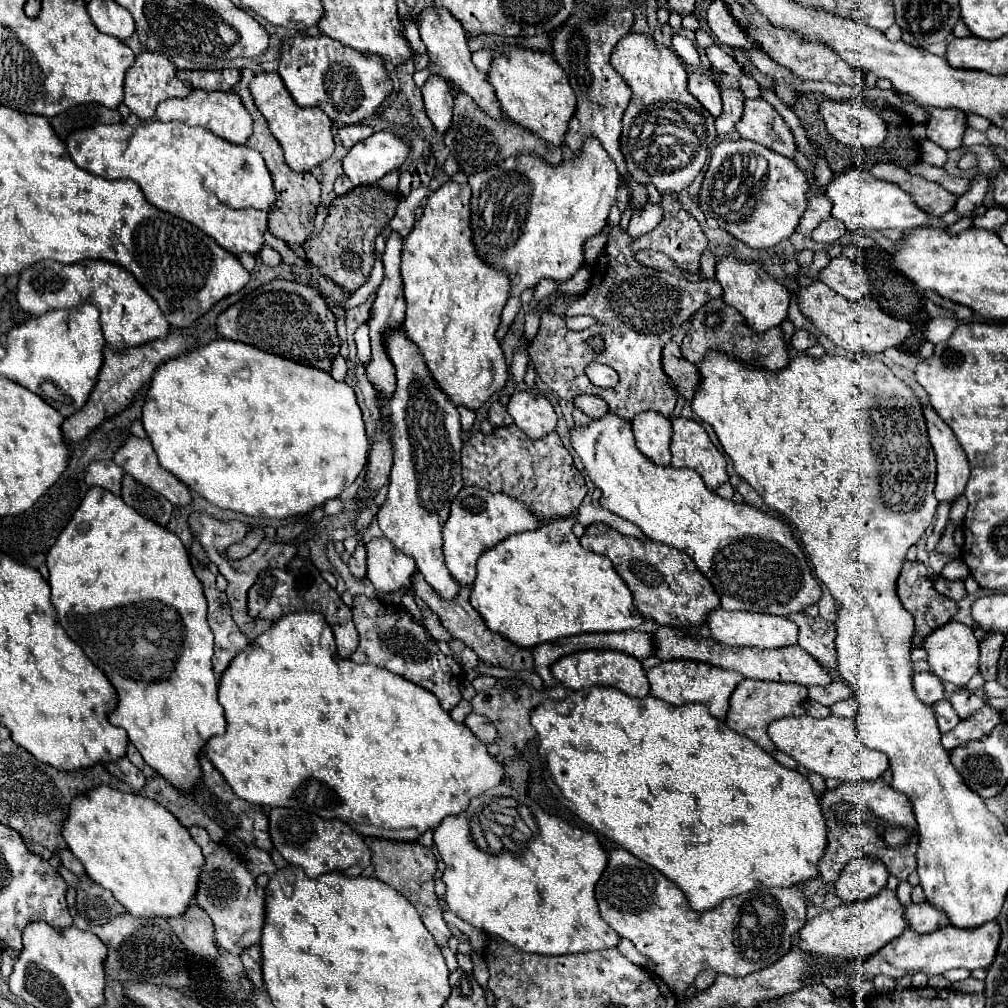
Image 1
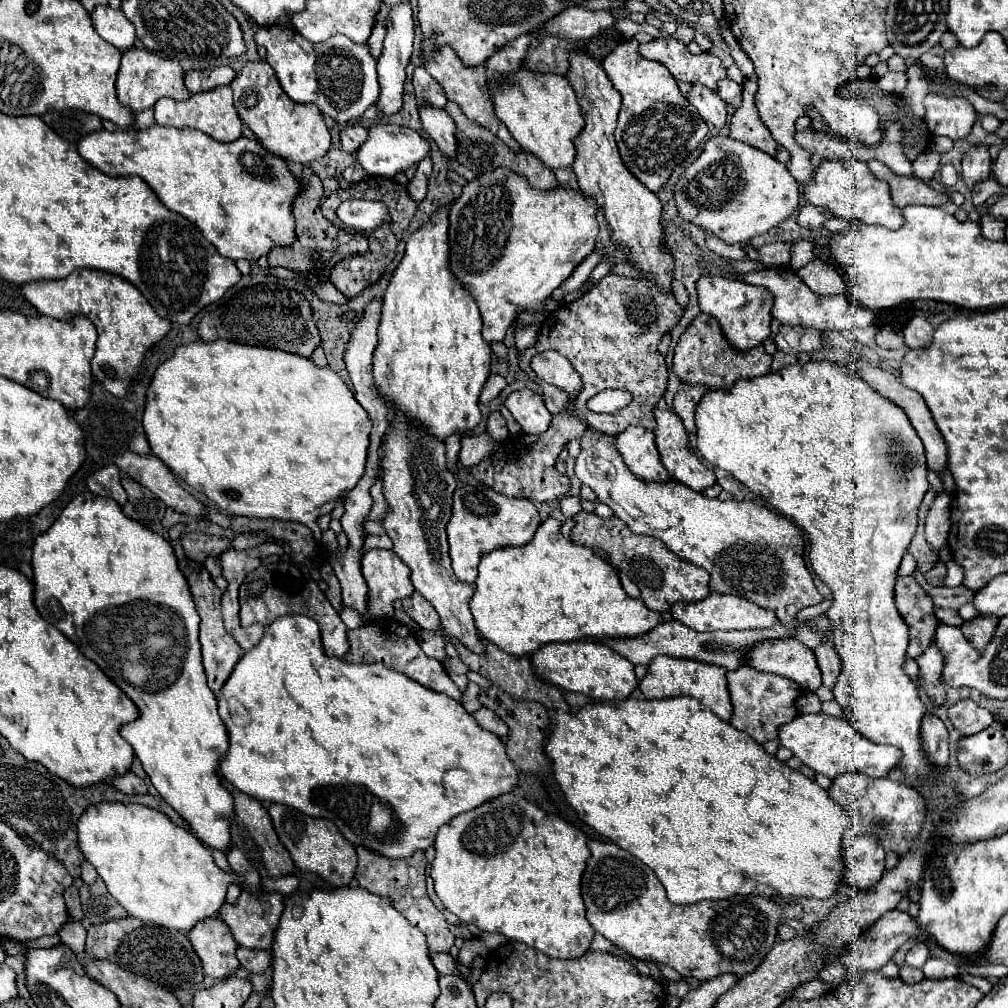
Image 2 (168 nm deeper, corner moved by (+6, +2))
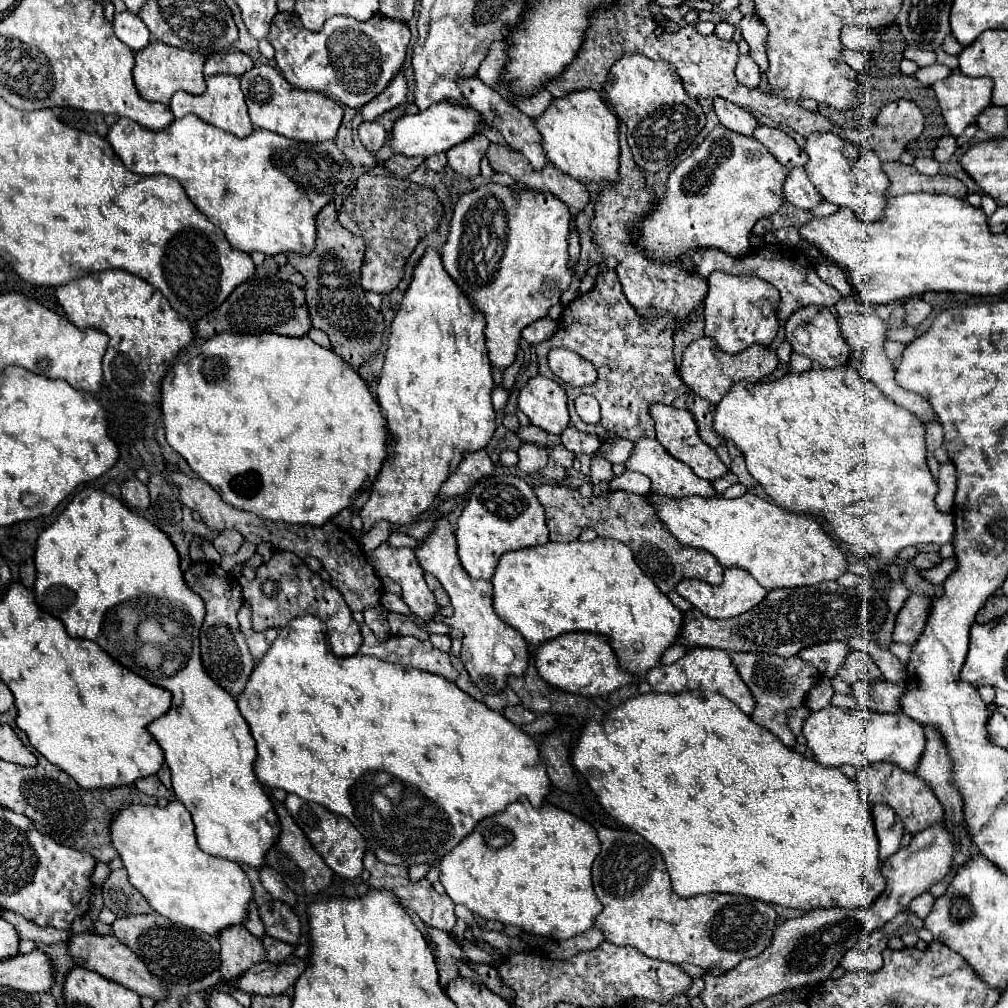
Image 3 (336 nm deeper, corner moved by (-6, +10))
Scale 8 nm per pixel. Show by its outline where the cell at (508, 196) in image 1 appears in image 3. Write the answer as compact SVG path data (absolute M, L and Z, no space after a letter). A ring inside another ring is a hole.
M489 183L459 199L451 219L451 233L441 249L441 261L459 289L471 299L473 309L485 317L485 345L493 367L507 369L515 361L521 345L521 331L533 321L545 317L549 307L557 305L561 293L569 287L573 275L567 267L569 221L569 209L565 209L557 197L533 193L525 187L523 191L513 191Z

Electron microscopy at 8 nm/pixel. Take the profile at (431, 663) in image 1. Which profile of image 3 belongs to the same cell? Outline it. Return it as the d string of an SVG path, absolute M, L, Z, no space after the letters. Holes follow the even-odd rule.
M361 625L361 633L363 633L363 645L359 651L363 655L373 655L389 663L443 675L449 681L457 681L459 677L457 669L451 665L449 653L433 649L431 643L421 643L415 637L389 637L389 641L379 643L367 625Z

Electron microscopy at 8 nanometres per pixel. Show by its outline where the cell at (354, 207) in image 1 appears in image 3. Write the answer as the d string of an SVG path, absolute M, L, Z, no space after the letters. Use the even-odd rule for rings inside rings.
M365 173L357 179L351 197L345 199L339 219L341 225L359 233L365 239L367 251L361 269L361 285L365 291L391 293L403 279L403 267L417 247L417 243L439 229L443 217L443 205L439 197L425 185L403 181L399 177ZM369 215L369 217L365 217ZM355 227L361 227L355 231Z

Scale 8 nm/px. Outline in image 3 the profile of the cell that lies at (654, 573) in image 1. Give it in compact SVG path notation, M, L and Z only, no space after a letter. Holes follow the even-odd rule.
M553 483L553 485L539 485L535 487L535 495L539 497L541 505L545 507L549 539L551 541L577 541L581 531L591 527L601 537L613 537L625 543L633 555L637 565L643 573L663 591L671 593L681 579L701 579L711 585L719 585L723 581L723 567L719 561L703 549L685 547L681 545L659 519L657 511L653 509L651 501L645 495L635 495L627 491L611 491L599 497L583 497L579 491L571 489L567 483Z

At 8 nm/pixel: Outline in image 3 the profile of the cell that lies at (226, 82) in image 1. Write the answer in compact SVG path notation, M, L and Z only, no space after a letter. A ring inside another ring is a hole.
M235 51L235 53L217 53L217 55L211 55L205 61L203 73L205 73L205 77L217 75L217 73L229 73L229 75L237 75L239 77L239 75L247 73L249 69L253 69L251 57L241 53L241 51Z

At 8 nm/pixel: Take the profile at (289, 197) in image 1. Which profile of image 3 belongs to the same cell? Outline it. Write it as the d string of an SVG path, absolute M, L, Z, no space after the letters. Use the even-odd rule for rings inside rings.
M329 203L317 217L317 243L311 255L289 253L289 263L305 277L305 301L309 307L309 317L313 327L325 331L331 339L331 347L339 357L351 363L355 369L365 365L383 345L385 339L385 321L383 315L373 309L367 299L361 283L361 265L363 265L365 245L363 239L349 233L337 221L335 203Z

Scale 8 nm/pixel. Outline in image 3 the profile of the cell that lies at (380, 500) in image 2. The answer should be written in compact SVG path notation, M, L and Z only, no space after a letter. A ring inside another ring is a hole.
M429 249L415 267L413 281L403 295L401 309L391 325L385 365L377 383L377 399L391 429L391 455L371 487L369 501L359 511L363 527L354 533L356 538L361 538L383 519L395 527L415 523L419 515L435 503L441 485L447 481L449 473L457 469L463 455L469 451L481 451L491 441L495 431L495 411L491 405L493 379L483 329L485 321L469 309L469 301L461 297L461 291L453 285L449 273L445 273L439 253Z

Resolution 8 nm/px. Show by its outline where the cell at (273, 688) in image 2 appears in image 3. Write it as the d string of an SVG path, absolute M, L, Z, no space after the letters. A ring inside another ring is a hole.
M313 615L295 617L279 631L279 637L273 643L273 649L269 649L269 653L253 669L253 673L249 677L249 685L247 685L245 693L241 693L241 697L237 699L237 705L239 705L241 715L249 723L251 735L257 741L257 761L255 761L257 779L265 787L285 789L287 793L295 793L301 799L315 801L315 803L323 805L331 813L347 817L353 823L353 827L363 835L363 839L367 841L367 847L383 863L403 865L403 867L413 867L419 863L437 863L447 853L451 853L473 831L473 827L481 819L501 813L509 803L513 803L521 797L527 797L533 807L541 807L545 803L549 789L551 789L551 781L547 777L545 763L541 761L541 755L539 755L539 745L525 731L521 731L521 727L513 725L509 719L505 719L501 713L489 709L485 703L475 701L471 695L467 695L455 683L447 681L441 675L431 675L431 673L409 669L403 665L393 665L393 663L387 663L387 661L381 661L375 657L367 657L367 655L337 659L327 647L325 623L321 623ZM373 805L379 809L381 815L373 815ZM389 813L397 821L399 831L389 831Z

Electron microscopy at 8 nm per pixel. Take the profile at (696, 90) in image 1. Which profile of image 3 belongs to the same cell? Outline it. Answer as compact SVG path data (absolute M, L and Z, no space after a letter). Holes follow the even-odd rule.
M715 99L713 101L713 107L715 107L715 113L717 113L721 125L725 125L727 129L731 129L735 133L741 133L741 135L751 137L753 131L755 131L755 127L759 125L757 119L749 111L741 109L739 105L733 105L729 101Z

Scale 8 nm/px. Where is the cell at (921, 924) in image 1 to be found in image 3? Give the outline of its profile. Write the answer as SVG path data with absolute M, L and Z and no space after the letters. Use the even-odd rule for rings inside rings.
M873 931L863 937L853 949L841 959L841 967L853 973L875 973L883 965L883 951L887 949L887 935L883 931Z

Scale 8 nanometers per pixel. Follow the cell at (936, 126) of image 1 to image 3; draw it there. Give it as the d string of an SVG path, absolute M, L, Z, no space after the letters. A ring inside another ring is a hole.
M953 69L951 75L947 79L941 79L933 85L933 91L937 87L937 101L939 101L939 107L941 107L941 113L945 117L945 123L951 131L951 135L959 137L967 125L971 125L977 115L981 113L981 109L989 107L991 105L991 89L993 89L993 81L989 77L967 77L963 75L959 69Z

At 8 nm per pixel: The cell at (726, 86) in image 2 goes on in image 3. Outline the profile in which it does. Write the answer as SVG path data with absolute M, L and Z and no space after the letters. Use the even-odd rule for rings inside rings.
M749 53L739 57L735 75L737 75L737 79L739 79L743 85L749 85L749 87L759 85L759 79L761 79L761 71L759 71L759 67L755 65L755 61L753 61L753 57L751 57Z

